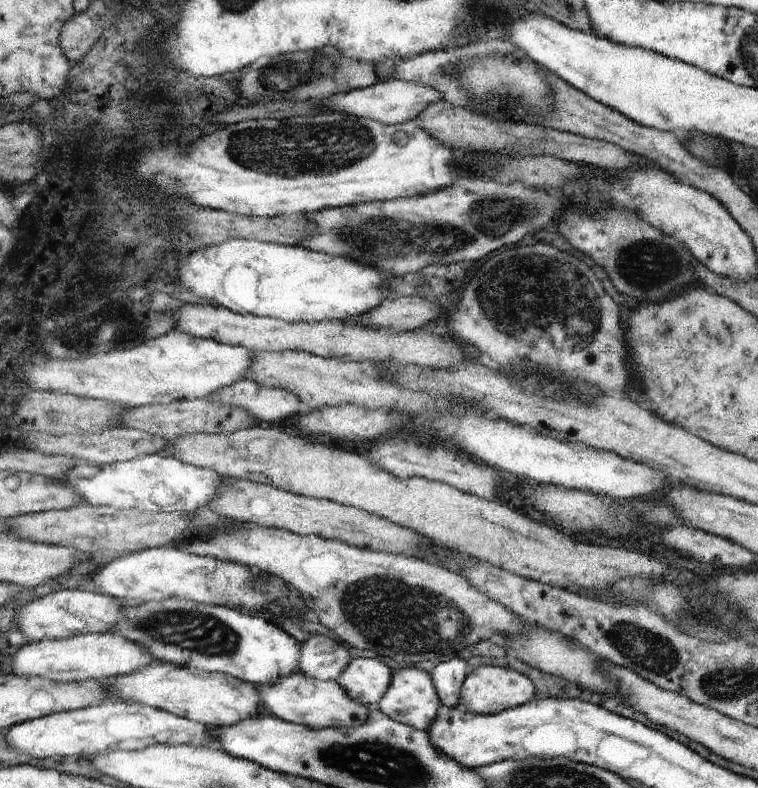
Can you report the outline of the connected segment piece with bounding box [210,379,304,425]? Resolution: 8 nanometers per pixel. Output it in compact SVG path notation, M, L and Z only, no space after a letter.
M242 379L210 399L245 408L262 425L280 425L302 414L304 408L294 393L283 388L265 387L252 379Z

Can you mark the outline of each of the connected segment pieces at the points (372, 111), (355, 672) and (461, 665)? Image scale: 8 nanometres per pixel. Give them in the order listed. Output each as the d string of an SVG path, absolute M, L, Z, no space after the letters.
M402 79L392 81L382 81L373 84L371 87L363 89L354 89L347 93L338 93L329 99L321 101L323 105L329 108L329 111L338 111L339 113L348 113L363 119L380 121L384 124L393 125L396 123L405 123L414 121L431 104L445 100L442 93L428 85L408 82Z
M376 656L372 659L362 657L354 658L336 682L345 689L350 697L353 697L360 704L376 706L377 703L381 702L381 698L391 686L390 670L388 670L388 666L384 662L376 659Z
M452 657L449 661L437 664L431 671L441 704L448 708L461 707L461 690L467 672L467 661Z

